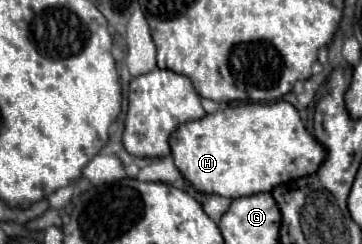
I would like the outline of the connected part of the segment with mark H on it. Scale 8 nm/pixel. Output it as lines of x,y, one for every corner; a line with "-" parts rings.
289,102
271,104
241,104
227,106
201,120
191,120
179,126
171,136
171,154
181,174
193,184
197,192
219,194
227,198
241,198
259,192
271,192
275,186
303,176
311,176
325,160
325,146
303,126
299,112

